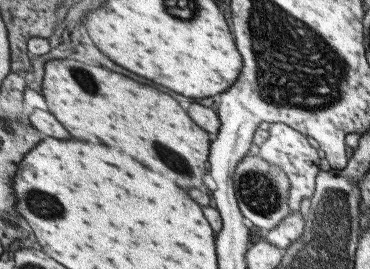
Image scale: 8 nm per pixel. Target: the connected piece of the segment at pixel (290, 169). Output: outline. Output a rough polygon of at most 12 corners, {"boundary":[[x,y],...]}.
{"boundary":[[286,123],[270,125],[259,157],[291,183],[290,206],[316,193],[321,150]]}

